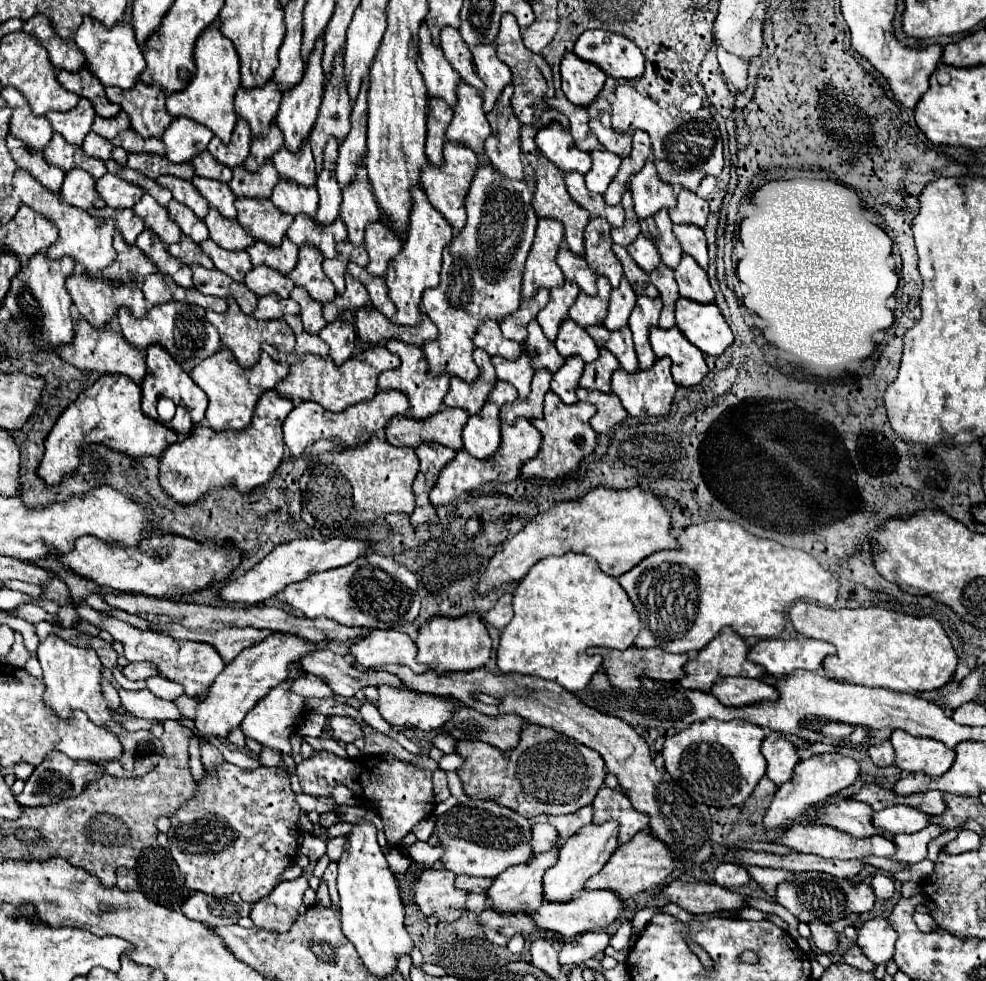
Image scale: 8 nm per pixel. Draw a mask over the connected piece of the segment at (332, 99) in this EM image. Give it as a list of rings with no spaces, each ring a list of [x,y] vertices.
[[[338,55],[338,63],[334,63],[334,71],[330,79],[326,81],[322,105],[318,111],[318,119],[312,127],[312,133],[308,137],[312,155],[316,161],[316,173],[322,171],[322,155],[328,139],[344,141],[348,131],[350,131],[350,99],[346,95],[342,79],[342,55]]]

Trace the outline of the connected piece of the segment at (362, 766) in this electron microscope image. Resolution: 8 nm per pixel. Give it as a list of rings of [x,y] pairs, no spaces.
[[[316,751],[312,759],[300,761],[296,767],[302,791],[312,797],[332,797],[336,785],[346,785],[366,807],[376,809],[386,831],[388,847],[394,849],[398,843],[434,811],[432,773],[414,771],[414,767],[394,759],[392,755],[362,755],[358,759],[344,759],[330,751]]]

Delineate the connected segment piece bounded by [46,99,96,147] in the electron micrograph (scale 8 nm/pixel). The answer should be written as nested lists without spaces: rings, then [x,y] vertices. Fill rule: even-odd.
[[[80,99],[78,107],[74,107],[68,113],[50,111],[50,115],[46,115],[54,133],[60,133],[68,143],[72,143],[76,147],[80,147],[84,143],[84,137],[90,133],[94,117],[96,117],[96,113],[86,99]]]

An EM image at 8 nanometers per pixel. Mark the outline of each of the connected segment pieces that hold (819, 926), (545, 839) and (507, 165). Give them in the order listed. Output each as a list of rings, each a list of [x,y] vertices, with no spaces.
[[[814,921],[814,923],[810,923],[810,929],[814,931],[814,933],[812,933],[812,939],[814,939],[814,943],[816,943],[816,947],[818,947],[820,951],[832,953],[832,951],[838,947],[838,935],[830,929],[830,925]]]
[[[534,823],[532,825],[534,853],[552,851],[556,845],[558,845],[558,831],[550,823]]]
[[[508,85],[498,97],[488,121],[492,127],[490,139],[486,139],[486,155],[492,167],[510,179],[524,179],[524,165],[520,159],[520,129],[516,115],[510,105],[512,85]]]

